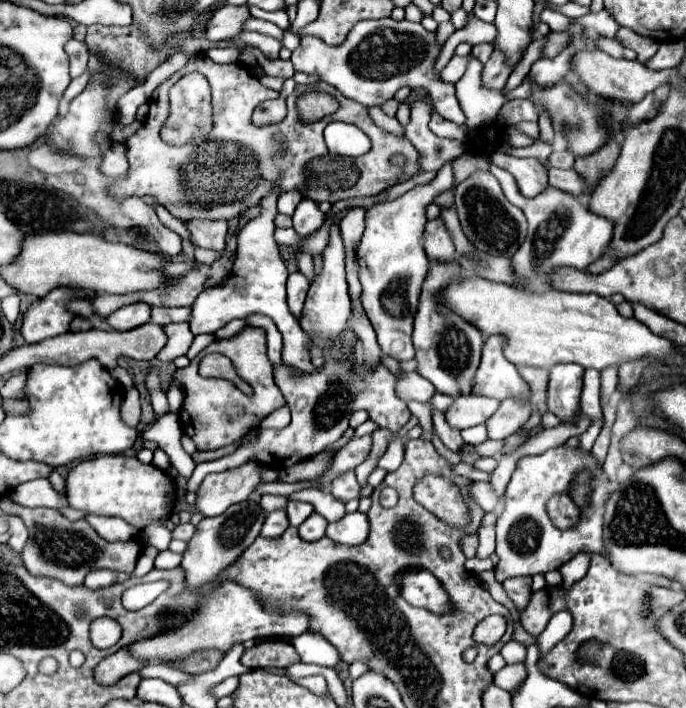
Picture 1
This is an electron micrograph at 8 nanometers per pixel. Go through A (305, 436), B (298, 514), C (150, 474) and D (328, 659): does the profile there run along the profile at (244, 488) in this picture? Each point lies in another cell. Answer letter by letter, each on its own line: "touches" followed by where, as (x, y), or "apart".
A: touches (227, 470)
B: apart
C: apart
D: apart

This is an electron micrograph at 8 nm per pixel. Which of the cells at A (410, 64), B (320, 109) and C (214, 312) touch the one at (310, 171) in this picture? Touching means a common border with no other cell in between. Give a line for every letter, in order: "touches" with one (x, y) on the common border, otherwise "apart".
A: touches (342, 93)
B: touches (323, 116)
C: touches (267, 196)

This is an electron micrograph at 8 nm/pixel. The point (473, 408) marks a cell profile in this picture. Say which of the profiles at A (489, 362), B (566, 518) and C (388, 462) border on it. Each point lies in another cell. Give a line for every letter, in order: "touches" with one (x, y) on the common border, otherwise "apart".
A: touches (485, 396)
B: apart
C: apart

